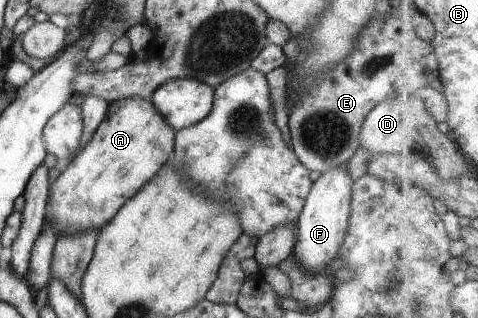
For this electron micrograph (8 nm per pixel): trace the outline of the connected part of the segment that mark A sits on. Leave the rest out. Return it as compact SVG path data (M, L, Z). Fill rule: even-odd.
M130 96L107 102L104 119L96 126L88 143L67 163L61 166L57 179L49 185L45 219L57 233L56 237L86 228L97 231L170 159L175 131L165 124L148 99Z

